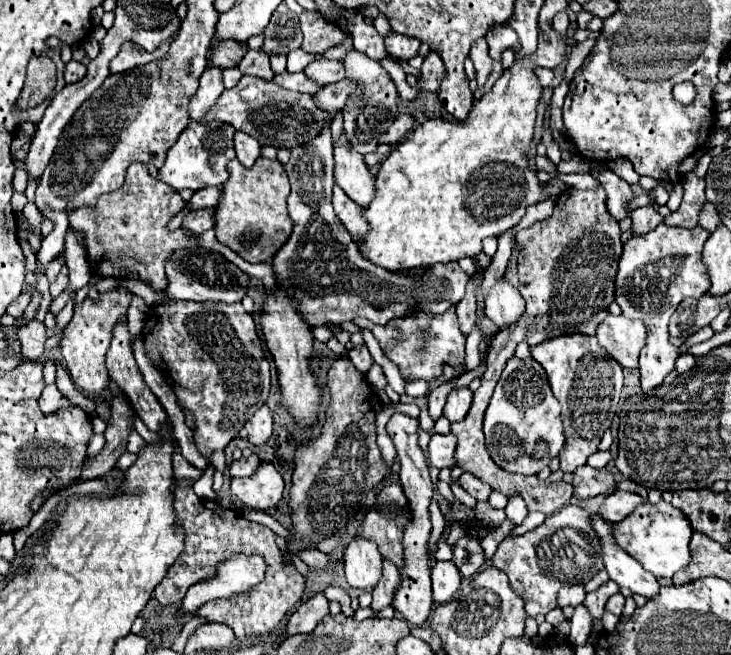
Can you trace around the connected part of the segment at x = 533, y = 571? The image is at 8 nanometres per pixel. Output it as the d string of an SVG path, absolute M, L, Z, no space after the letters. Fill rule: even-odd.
M567 505L561 511L549 515L537 529L527 531L519 537L505 537L493 555L493 565L507 573L511 587L523 597L525 611L529 617L535 617L539 613L547 615L555 607L557 591L561 587L581 581L587 583L595 573L603 569L603 551L599 551L599 535L591 531L591 513L579 505Z

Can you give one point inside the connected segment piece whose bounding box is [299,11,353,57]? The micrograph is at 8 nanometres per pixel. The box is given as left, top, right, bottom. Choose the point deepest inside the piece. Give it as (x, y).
(319, 34)

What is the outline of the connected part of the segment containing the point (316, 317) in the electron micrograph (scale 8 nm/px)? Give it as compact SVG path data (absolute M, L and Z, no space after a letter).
M323 131L315 141L311 141L311 143L307 143L307 147L303 147L303 149L291 149L291 159L289 159L289 163L285 165L285 171L287 171L287 175L289 175L289 181L291 181L291 195L289 195L289 215L291 215L291 219L293 219L293 223L295 223L295 229L293 229L293 233L291 233L291 237L287 239L287 243L273 255L273 259L271 259L271 265L273 265L273 273L275 273L275 281L277 281L277 285L297 303L297 311L299 311L299 315L303 317L303 321L307 323L307 325L325 325L327 321L331 321L331 323L343 323L343 321L351 321L351 319L355 319L355 317L367 317L369 321L373 321L373 323L387 323L387 321L391 321L391 319L395 319L395 317L403 317L403 315L407 315L409 313L409 309L421 309L421 311L427 311L427 313L443 313L443 311L447 311L453 303L459 303L461 301L461 297L463 297L463 293L465 293L465 283L467 283L467 275L465 275L465 271L457 265L457 263L439 263L439 265L435 265L435 267L431 267L425 275L423 275L423 279L419 277L419 279L411 279L411 277L403 277L403 275L393 275L391 271L387 271L387 269L383 269L383 267L377 267L377 265L371 265L367 259L363 259L363 255L361 255L361 251L359 251L359 247L351 241L351 235L349 235L349 231L343 227L343 223L339 223L339 217L335 215L335 211L333 211L333 203L331 203L331 189L333 189L333 143L331 143L331 131Z

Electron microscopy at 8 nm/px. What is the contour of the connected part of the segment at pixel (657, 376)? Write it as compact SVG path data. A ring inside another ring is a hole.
M659 223L653 231L641 237L633 237L625 243L619 261L619 273L615 279L615 301L629 319L639 317L647 325L647 345L639 355L641 389L653 391L675 367L677 347L669 343L667 323L677 305L688 297L698 299L709 289L707 269L701 261L701 251L709 233L703 227L669 227Z

